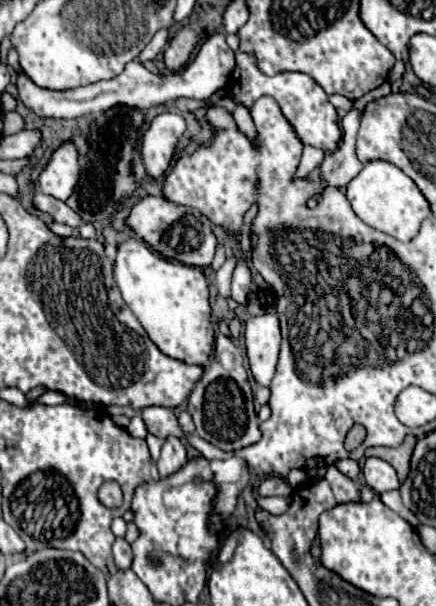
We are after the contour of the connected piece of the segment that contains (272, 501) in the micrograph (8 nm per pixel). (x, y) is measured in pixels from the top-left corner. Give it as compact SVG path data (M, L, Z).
M256 493L256 499L258 499L258 505L272 515L282 515L292 501L290 497L260 497L258 493Z

